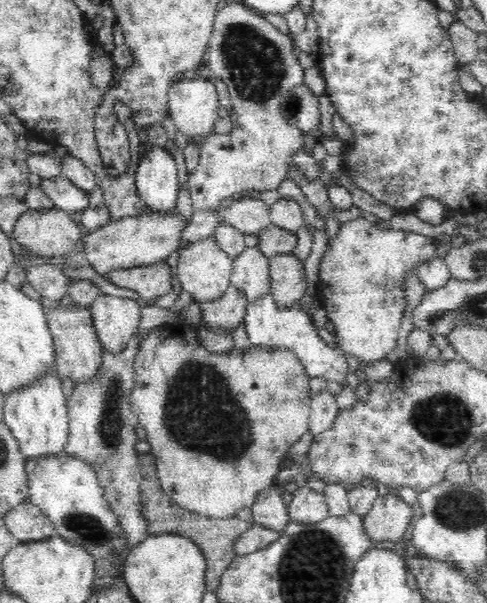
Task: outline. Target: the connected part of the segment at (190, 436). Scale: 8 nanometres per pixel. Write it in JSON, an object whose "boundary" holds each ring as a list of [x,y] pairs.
{"boundary":[[[186,323],[170,324],[153,328],[146,339],[141,342],[134,361],[137,386],[130,392],[132,410],[138,415],[139,423],[144,426],[150,444],[149,453],[156,457],[156,474],[164,493],[180,507],[209,518],[232,518],[240,510],[250,508],[261,490],[276,484],[276,476],[280,472],[282,459],[287,457],[288,449],[300,440],[304,432],[309,430],[310,414],[310,378],[302,361],[296,353],[282,347],[256,347],[251,345],[248,351],[236,347],[230,353],[216,355],[200,345],[197,327]]]}

